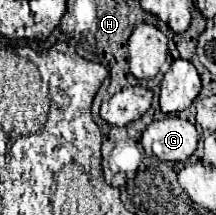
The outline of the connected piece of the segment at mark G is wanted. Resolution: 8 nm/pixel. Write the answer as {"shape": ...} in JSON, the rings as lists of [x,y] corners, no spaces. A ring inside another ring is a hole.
{"shape":[[[168,116],[154,120],[142,132],[142,146],[162,162],[184,162],[190,158],[198,144],[198,132],[192,122]]]}

